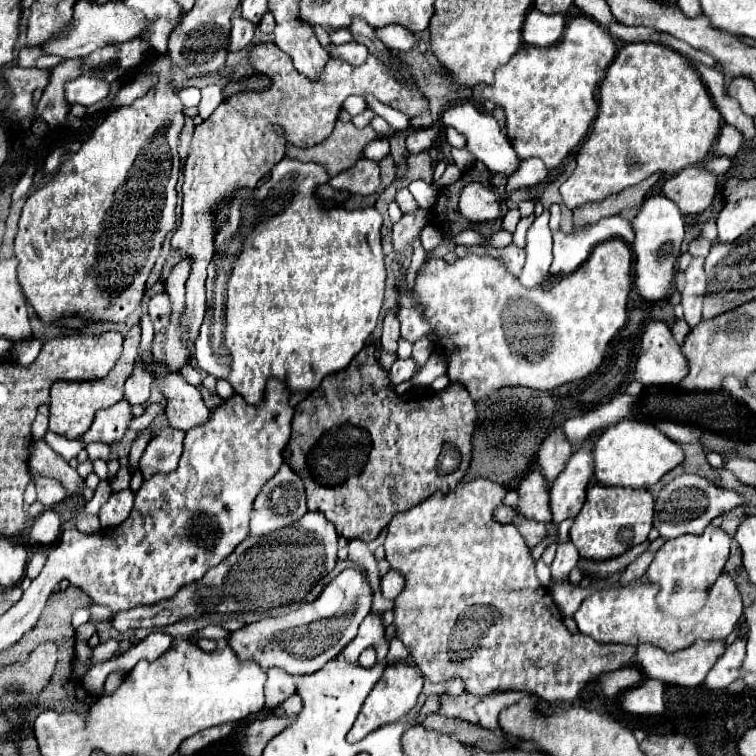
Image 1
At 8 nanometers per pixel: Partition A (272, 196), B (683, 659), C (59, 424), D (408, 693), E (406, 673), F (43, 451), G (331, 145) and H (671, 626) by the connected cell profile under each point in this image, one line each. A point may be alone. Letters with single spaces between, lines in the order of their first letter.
A
B
C
D E
F
G
H

